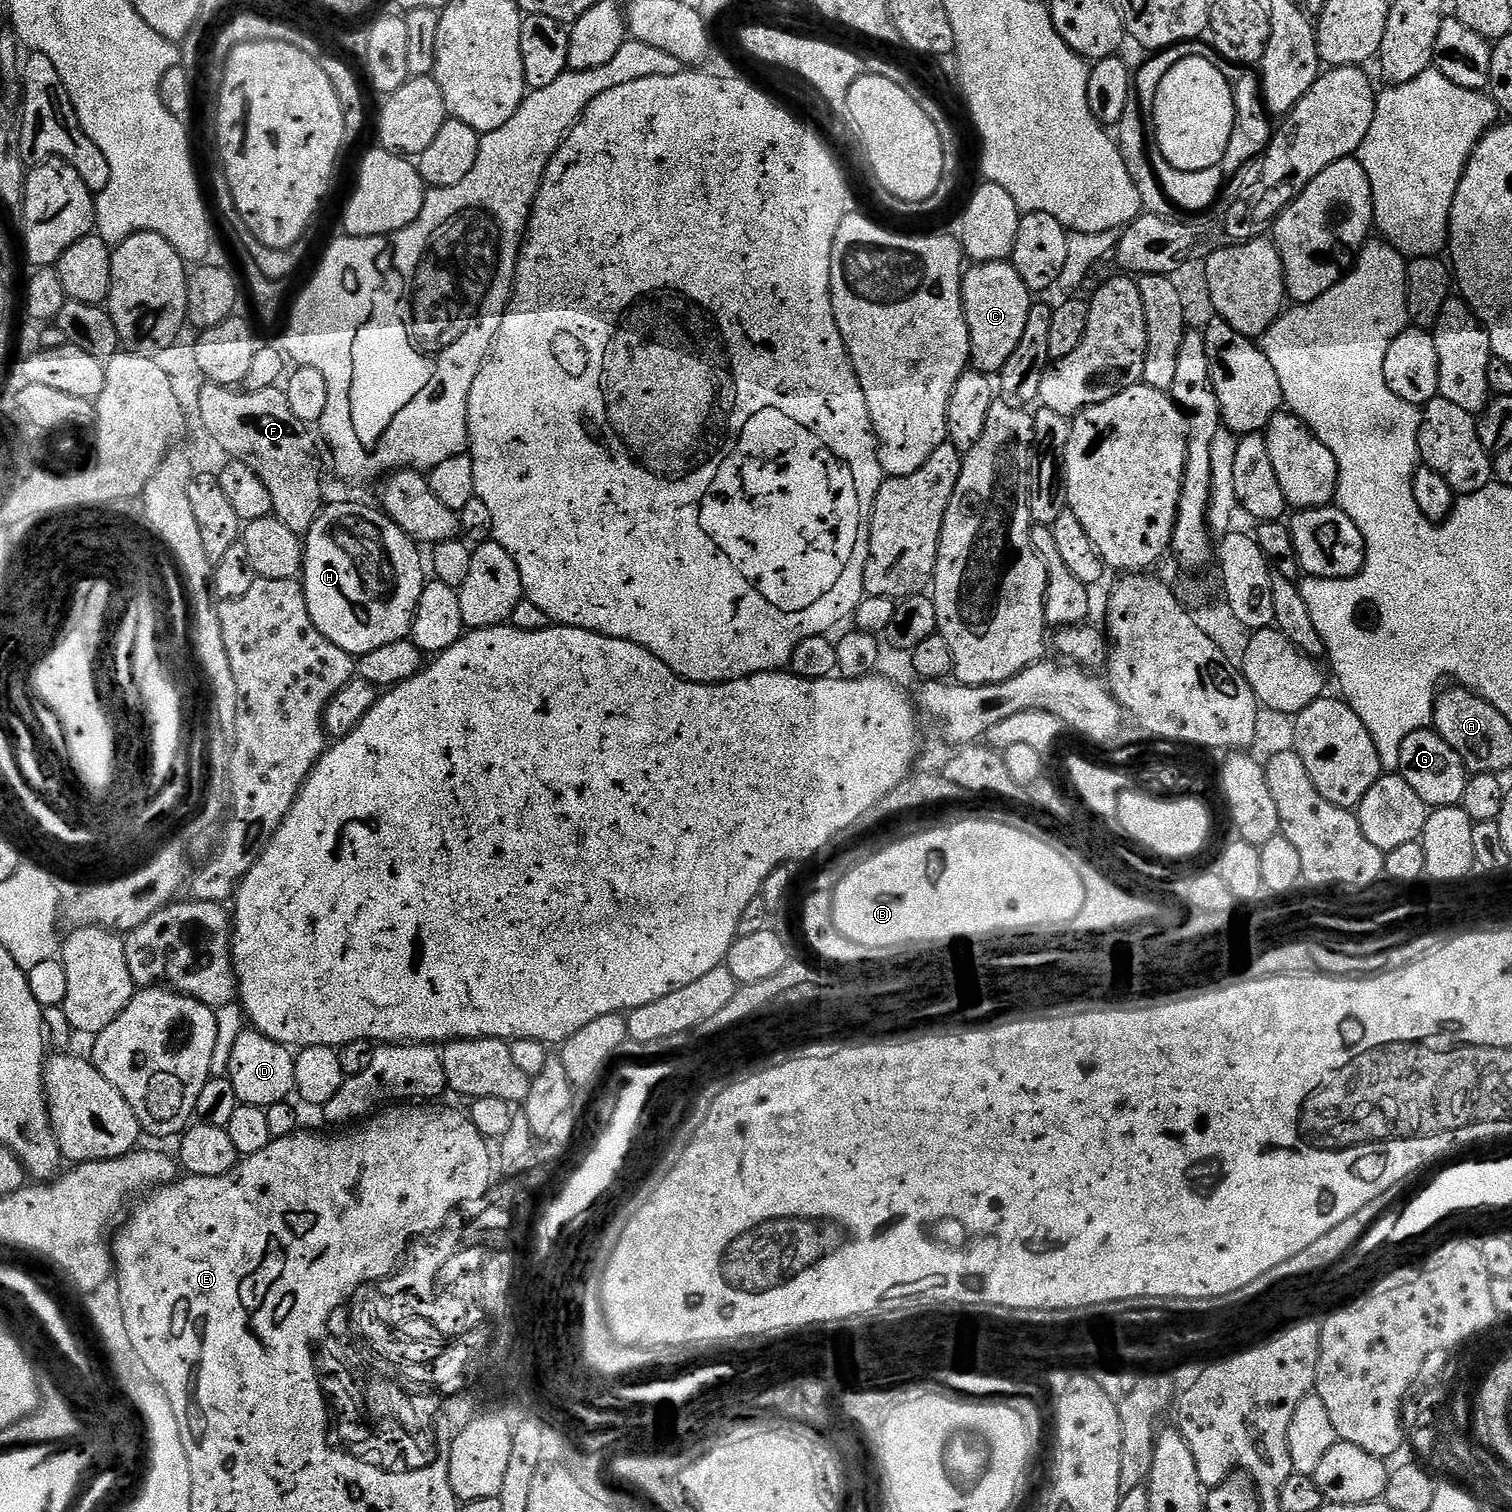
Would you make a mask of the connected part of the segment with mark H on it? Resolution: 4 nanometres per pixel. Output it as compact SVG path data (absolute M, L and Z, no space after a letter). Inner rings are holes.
M331 504L320 509L319 518L314 522L312 529L306 533L306 539L303 541L302 583L306 594L306 606L310 610L310 618L314 622L314 626L326 639L334 642L334 646L346 650L352 657L359 658L370 654L370 650L378 650L378 646L390 646L390 642L398 642L411 637L412 619L416 616L418 602L422 598L422 590L426 583L426 564L425 561L424 564L420 561L421 549L416 541L407 536L393 520L385 516L379 507L371 508L368 504Z

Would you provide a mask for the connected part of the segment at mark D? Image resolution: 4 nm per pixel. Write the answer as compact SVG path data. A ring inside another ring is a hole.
M246 1030L238 1042L234 1042L226 1079L234 1086L234 1094L238 1094L241 1104L266 1110L271 1104L285 1103L289 1099L288 1095L293 1095L296 1087L295 1065L296 1058L289 1045L276 1044L261 1032Z

